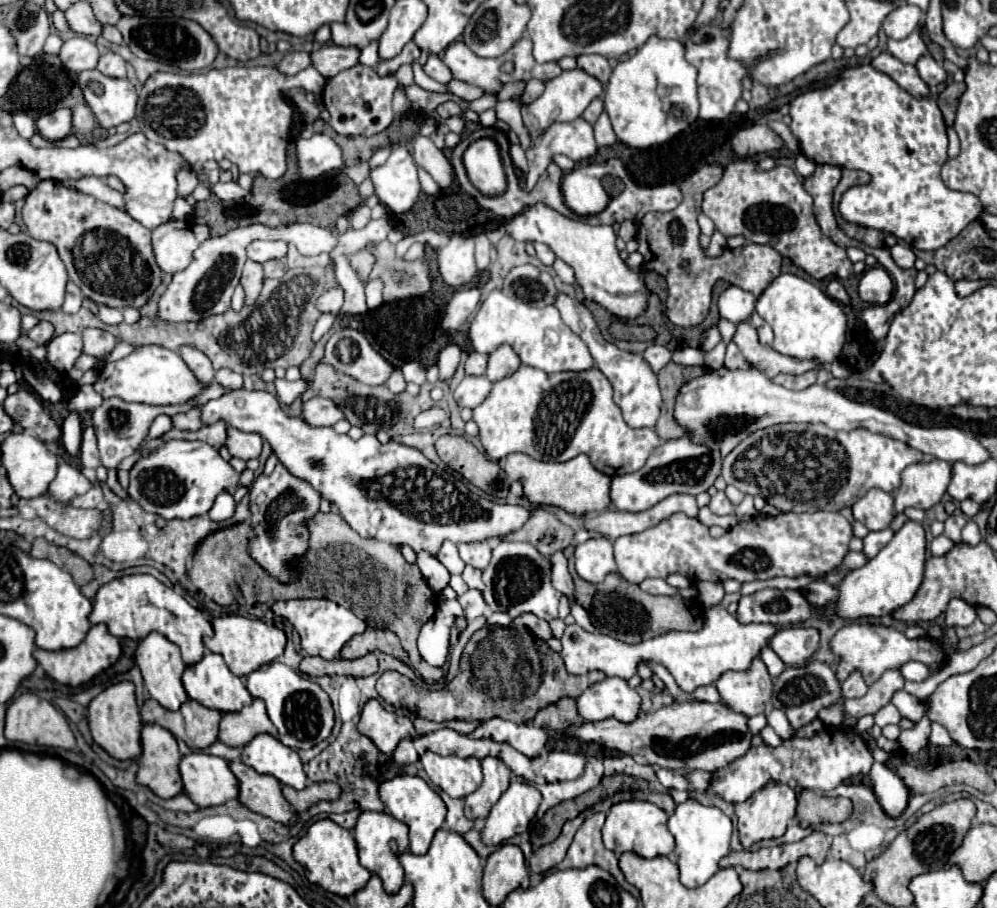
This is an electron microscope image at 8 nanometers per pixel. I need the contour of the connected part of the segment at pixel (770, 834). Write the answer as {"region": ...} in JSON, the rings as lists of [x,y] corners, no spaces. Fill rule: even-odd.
{"region":[[[767,785],[765,789],[757,791],[753,797],[749,797],[743,803],[735,805],[735,815],[737,815],[737,829],[739,829],[739,839],[745,849],[749,849],[753,843],[763,841],[763,839],[773,839],[781,837],[789,825],[789,821],[795,817],[795,807],[797,807],[797,797],[795,791],[787,785]]]}

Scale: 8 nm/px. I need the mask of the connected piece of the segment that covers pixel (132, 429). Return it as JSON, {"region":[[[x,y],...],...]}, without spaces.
{"region":[[[117,397],[113,399],[105,399],[101,407],[97,407],[93,411],[93,427],[95,427],[95,435],[97,435],[97,441],[99,441],[99,455],[101,455],[101,463],[111,469],[111,467],[119,467],[119,463],[133,455],[139,445],[147,439],[147,431],[153,423],[153,419],[161,413],[165,415],[173,415],[173,413],[183,413],[187,411],[189,407],[193,405],[191,403],[185,403],[185,405],[165,405],[165,407],[151,407],[151,405],[141,405],[141,403],[127,403],[127,401],[121,401]]]}

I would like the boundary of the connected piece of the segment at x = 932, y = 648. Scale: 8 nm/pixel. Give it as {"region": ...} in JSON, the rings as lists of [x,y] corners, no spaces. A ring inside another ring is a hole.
{"region":[[[853,623],[839,629],[831,641],[831,651],[841,659],[837,665],[839,681],[843,681],[853,671],[861,671],[867,685],[873,685],[887,669],[899,669],[907,661],[927,663],[933,667],[933,671],[937,671],[939,665],[945,663],[943,649],[935,639],[931,637],[907,639],[901,631],[895,631],[891,627],[875,627],[869,623]]]}

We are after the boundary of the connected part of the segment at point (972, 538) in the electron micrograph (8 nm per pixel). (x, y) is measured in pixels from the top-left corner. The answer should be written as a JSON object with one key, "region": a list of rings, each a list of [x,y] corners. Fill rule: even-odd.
{"region":[[[967,521],[965,529],[963,529],[963,541],[969,545],[977,545],[981,541],[981,531],[975,521]]]}

